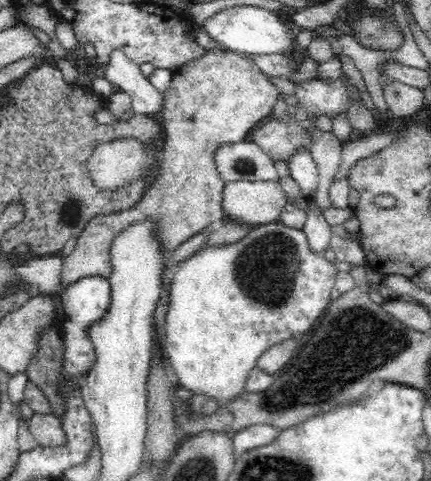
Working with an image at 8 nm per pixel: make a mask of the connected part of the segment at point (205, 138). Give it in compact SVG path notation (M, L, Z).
M218 47L206 51L196 60L186 61L173 71L170 88L162 93L163 107L160 112L162 124L165 125L166 144L160 153L160 172L158 178L150 188L146 189L138 204L130 210L123 210L118 214L100 213L87 221L86 228L77 239L72 254L63 260L60 274L63 292L82 276L98 275L110 279L111 264L108 246L112 242L114 233L120 232L126 225L143 219L146 215L158 217L163 246L167 254L172 253L180 244L189 240L194 234L202 232L223 219L224 188L226 182L222 179L216 165L216 150L221 144L234 144L248 139L250 132L266 118L272 116L274 104L278 102L279 90L268 80L258 65L250 57L227 53Z

